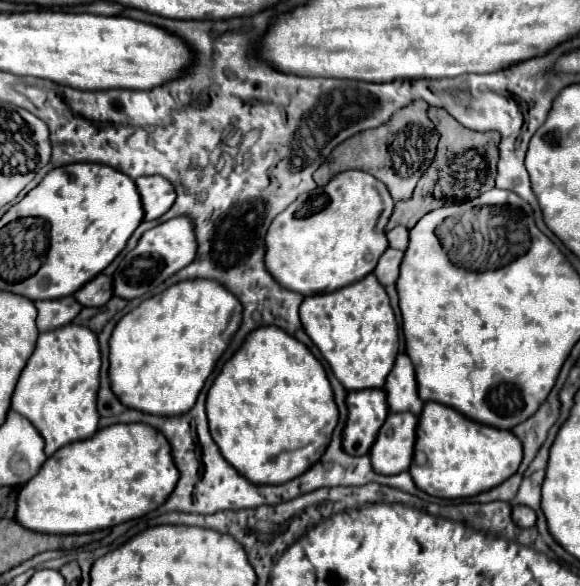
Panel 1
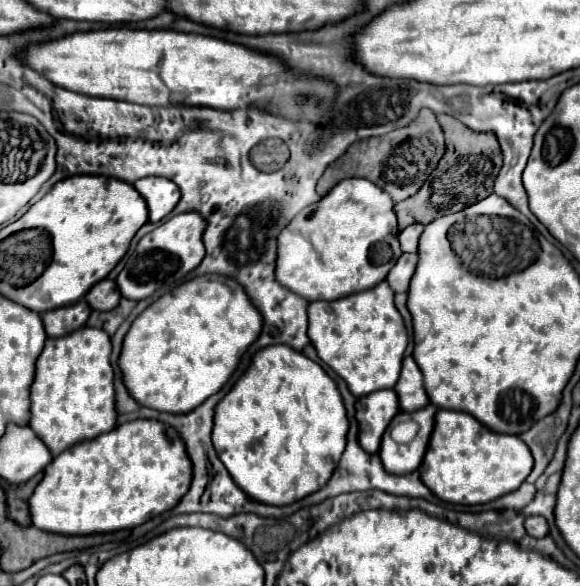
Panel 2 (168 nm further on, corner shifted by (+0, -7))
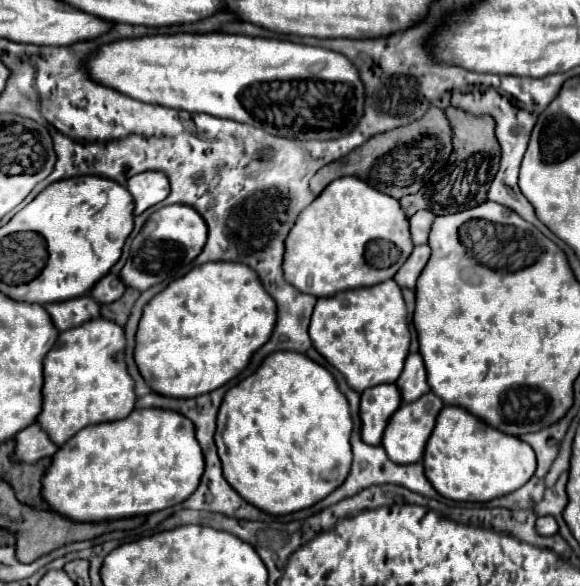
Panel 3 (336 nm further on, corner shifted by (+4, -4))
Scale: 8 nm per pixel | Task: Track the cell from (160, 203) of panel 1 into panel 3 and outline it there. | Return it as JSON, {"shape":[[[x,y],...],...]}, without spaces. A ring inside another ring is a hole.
{"shape":[[[141,172],[129,178],[127,190],[133,196],[135,214],[145,212],[149,206],[155,206],[169,194],[169,180],[163,172]]]}

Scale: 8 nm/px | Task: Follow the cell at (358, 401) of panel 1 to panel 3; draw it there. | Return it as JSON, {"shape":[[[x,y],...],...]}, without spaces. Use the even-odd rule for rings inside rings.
{"shape":[[[381,384],[361,394],[361,436],[365,442],[381,444],[387,420],[401,406],[401,392],[395,384]]]}

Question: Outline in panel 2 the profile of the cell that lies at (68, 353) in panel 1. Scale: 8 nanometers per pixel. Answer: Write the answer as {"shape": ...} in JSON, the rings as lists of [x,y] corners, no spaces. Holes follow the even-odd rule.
{"shape":[[[81,327],[65,337],[47,339],[37,359],[31,385],[29,427],[57,457],[67,447],[95,439],[115,427],[113,369],[109,365],[111,339],[103,329]]]}

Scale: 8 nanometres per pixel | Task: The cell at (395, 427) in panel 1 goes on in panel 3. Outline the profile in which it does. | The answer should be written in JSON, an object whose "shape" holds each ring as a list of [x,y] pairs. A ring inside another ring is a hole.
{"shape":[[[427,392],[417,402],[403,404],[391,416],[391,420],[385,428],[385,434],[383,434],[383,446],[385,446],[385,452],[389,454],[389,458],[393,458],[393,462],[413,464],[413,462],[419,462],[423,458],[425,444],[427,444],[427,440],[435,428],[435,420],[437,420],[437,414],[441,412],[441,408],[443,408],[441,398],[437,398],[433,392]]]}

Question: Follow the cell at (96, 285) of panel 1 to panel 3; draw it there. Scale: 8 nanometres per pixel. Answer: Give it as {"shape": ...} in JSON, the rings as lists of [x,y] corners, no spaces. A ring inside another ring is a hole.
{"shape":[[[107,274],[103,276],[91,290],[91,296],[99,302],[99,304],[109,304],[115,302],[117,298],[121,298],[121,294],[125,292],[125,284],[121,282],[121,278],[117,274]]]}

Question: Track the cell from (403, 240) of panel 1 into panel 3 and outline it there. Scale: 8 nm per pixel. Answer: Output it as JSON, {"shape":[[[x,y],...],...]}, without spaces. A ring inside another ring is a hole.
{"shape":[[[421,210],[421,212],[417,212],[415,216],[409,218],[413,242],[421,244],[421,242],[429,240],[429,230],[433,226],[433,218],[435,218],[435,214],[431,210]]]}

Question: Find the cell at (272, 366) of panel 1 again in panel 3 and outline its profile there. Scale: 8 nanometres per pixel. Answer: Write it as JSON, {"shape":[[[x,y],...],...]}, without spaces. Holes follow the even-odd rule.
{"shape":[[[277,352],[265,358],[261,368],[231,388],[217,416],[215,444],[223,462],[225,480],[245,498],[245,502],[267,514],[291,514],[309,508],[329,496],[349,476],[353,420],[345,394],[337,388],[329,370],[309,360],[305,354]]]}

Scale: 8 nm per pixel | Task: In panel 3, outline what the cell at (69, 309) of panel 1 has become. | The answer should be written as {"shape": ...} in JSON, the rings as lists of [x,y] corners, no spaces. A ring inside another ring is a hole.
{"shape":[[[89,294],[45,306],[45,310],[51,314],[57,330],[61,330],[61,332],[75,328],[87,320],[99,318],[99,308],[101,308],[101,304],[95,302]]]}

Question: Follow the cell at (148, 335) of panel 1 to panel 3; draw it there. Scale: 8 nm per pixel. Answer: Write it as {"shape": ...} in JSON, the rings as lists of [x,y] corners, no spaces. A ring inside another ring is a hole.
{"shape":[[[205,262],[201,266],[195,266],[191,272],[187,272],[185,276],[173,280],[163,292],[159,292],[143,310],[143,316],[141,316],[141,322],[139,322],[139,330],[137,330],[137,348],[135,348],[135,360],[137,360],[137,366],[141,370],[141,374],[145,376],[147,384],[151,386],[153,392],[157,394],[163,394],[163,396],[171,396],[171,398],[197,398],[201,394],[207,394],[207,392],[213,392],[217,390],[219,386],[227,384],[231,378],[239,376],[251,356],[271,338],[271,332],[275,328],[275,318],[277,316],[277,304],[275,300],[267,294],[267,290],[263,288],[261,284],[261,278],[257,276],[255,270],[251,270],[249,266],[241,264],[241,262]]]}

